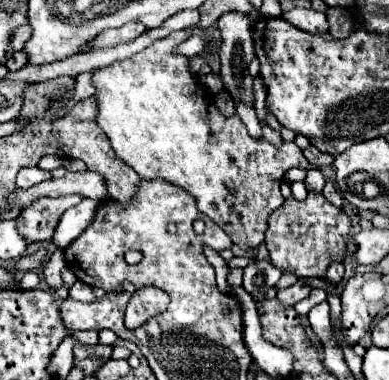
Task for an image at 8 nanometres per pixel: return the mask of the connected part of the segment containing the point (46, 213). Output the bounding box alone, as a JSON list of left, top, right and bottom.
[19,194,85,242]

